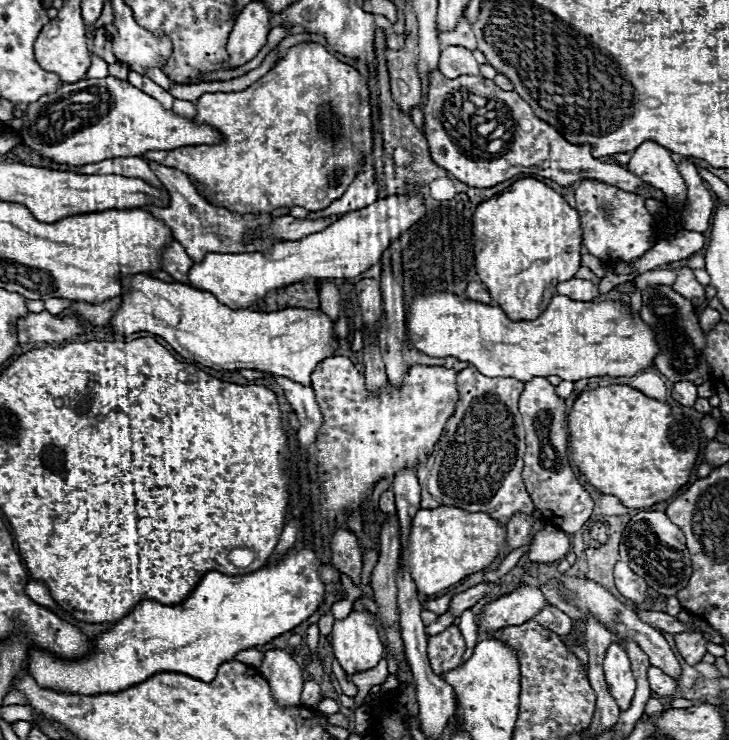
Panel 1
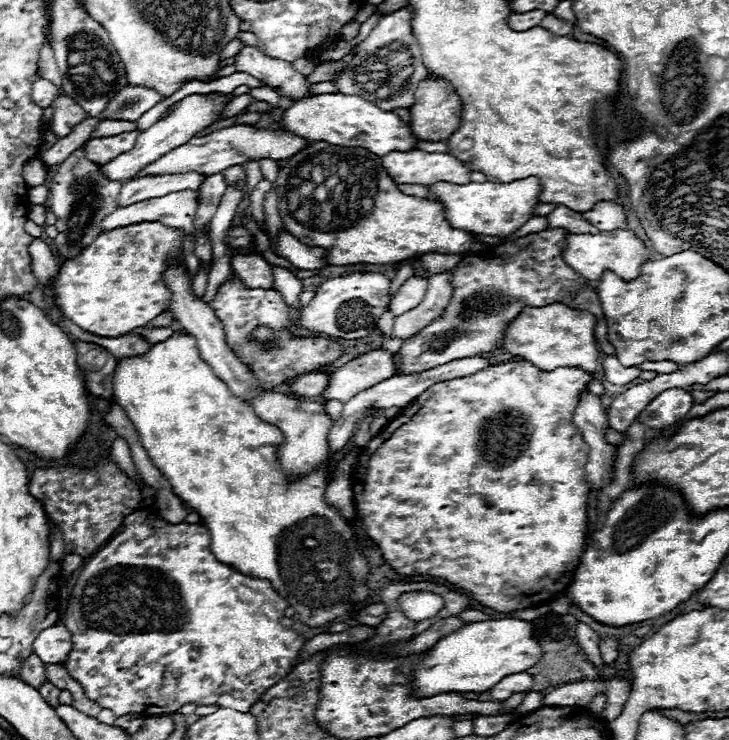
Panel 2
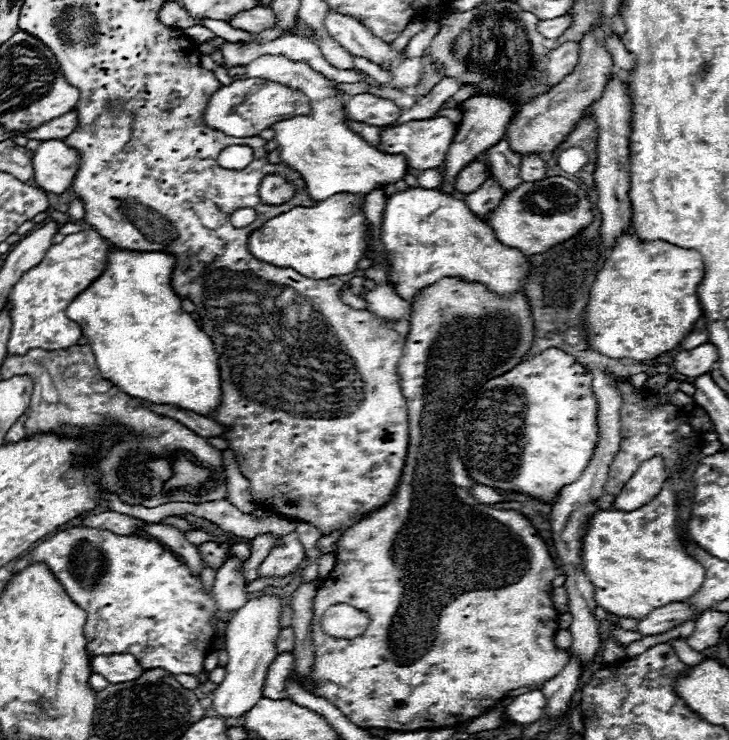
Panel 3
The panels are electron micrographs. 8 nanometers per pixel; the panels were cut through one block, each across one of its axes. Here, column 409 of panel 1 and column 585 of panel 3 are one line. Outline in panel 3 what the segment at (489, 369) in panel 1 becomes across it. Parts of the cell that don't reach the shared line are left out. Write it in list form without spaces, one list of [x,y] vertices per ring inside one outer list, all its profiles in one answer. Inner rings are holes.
[[[634,232],[618,238],[610,258],[598,272],[592,288],[590,300],[584,316],[584,332],[588,348],[608,356],[608,358],[632,358],[636,362],[654,360],[662,352],[668,352],[680,344],[690,332],[694,322],[702,316],[702,306],[698,300],[698,284],[704,278],[702,256],[696,250],[676,248],[666,242],[640,244]]]

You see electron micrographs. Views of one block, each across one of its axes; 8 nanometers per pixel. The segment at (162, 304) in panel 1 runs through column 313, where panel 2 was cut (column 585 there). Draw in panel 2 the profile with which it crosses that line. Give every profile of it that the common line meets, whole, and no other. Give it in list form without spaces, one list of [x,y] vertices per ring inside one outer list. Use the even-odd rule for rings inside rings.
[[[548,304],[548,306],[536,306],[526,308],[520,312],[518,318],[514,318],[508,324],[506,336],[504,336],[504,350],[512,356],[520,356],[538,368],[544,368],[546,372],[552,372],[556,368],[584,368],[588,374],[592,374],[592,380],[588,384],[590,392],[596,396],[604,394],[604,386],[594,374],[598,372],[598,360],[600,350],[594,336],[594,314],[586,310],[572,310],[564,304]]]

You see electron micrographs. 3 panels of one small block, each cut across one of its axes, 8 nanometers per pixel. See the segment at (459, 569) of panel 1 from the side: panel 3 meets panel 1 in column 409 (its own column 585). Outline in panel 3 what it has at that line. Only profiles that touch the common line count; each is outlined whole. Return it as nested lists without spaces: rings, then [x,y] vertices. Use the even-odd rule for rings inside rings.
[[[668,478],[658,496],[638,510],[600,510],[594,514],[590,522],[592,532],[586,532],[584,538],[582,562],[600,608],[620,618],[640,620],[652,608],[690,600],[700,590],[706,572],[684,550],[676,530],[676,512],[678,496],[674,494],[674,480]]]

